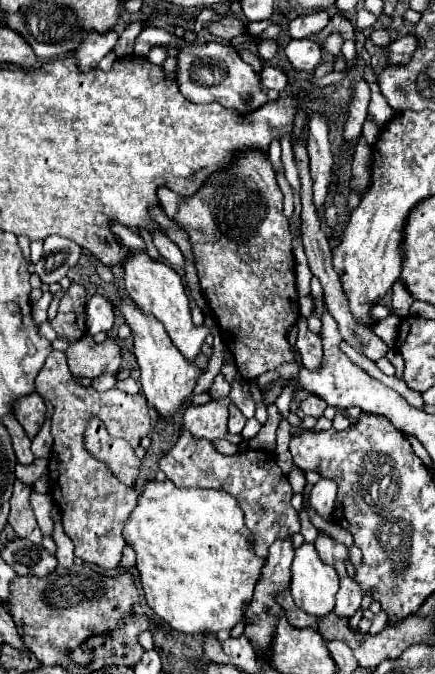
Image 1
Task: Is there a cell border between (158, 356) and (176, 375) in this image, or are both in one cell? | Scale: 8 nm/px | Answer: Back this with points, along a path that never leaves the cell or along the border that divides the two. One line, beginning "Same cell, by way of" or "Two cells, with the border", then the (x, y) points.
Same cell, by way of (169, 363)

